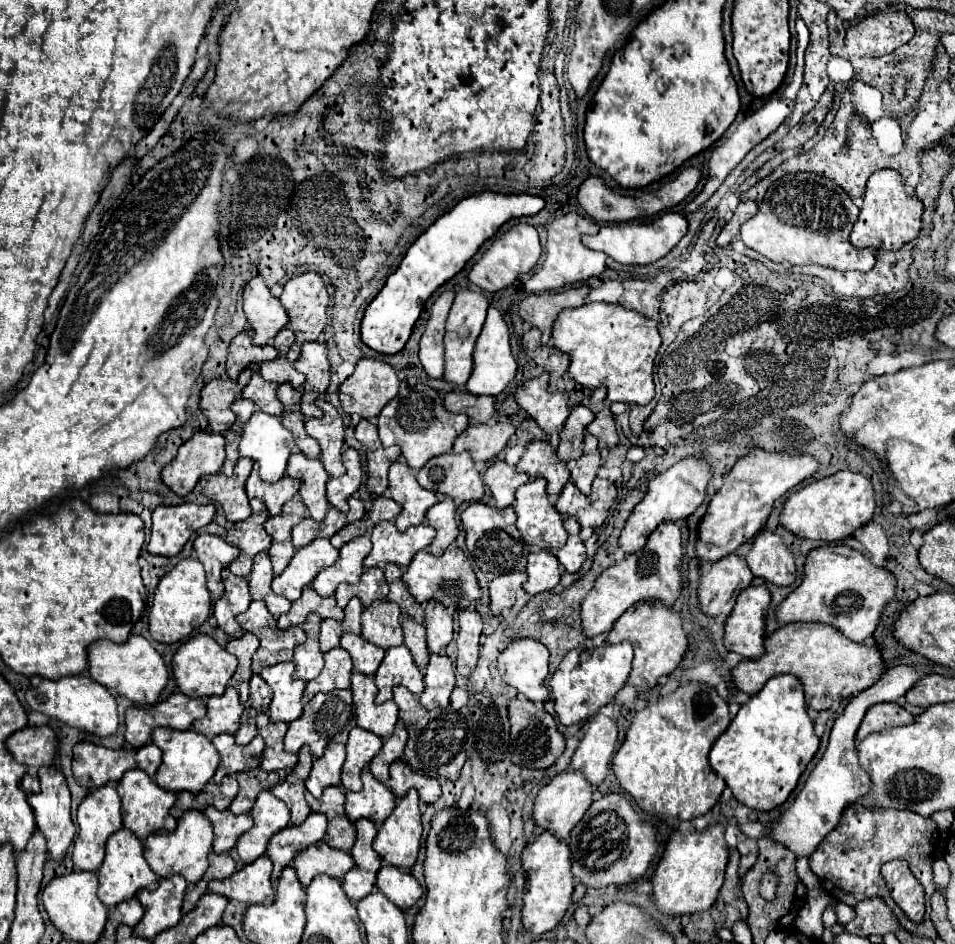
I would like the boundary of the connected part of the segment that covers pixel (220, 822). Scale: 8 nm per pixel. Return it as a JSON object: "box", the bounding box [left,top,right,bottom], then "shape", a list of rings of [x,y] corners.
{"box":[204,806,252,854],"shape":[[[208,806],[204,810],[208,820],[214,826],[214,852],[222,854],[236,846],[238,838],[252,828],[252,816],[250,814],[232,814],[230,810],[216,810],[214,806]]]}

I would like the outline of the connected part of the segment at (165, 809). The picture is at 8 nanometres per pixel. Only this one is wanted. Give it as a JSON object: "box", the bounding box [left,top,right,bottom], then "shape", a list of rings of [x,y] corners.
{"box":[116,770,178,840],"shape":[[[128,770],[122,780],[116,784],[116,790],[122,798],[122,820],[124,828],[132,830],[140,840],[146,840],[150,834],[158,830],[174,830],[178,820],[170,816],[170,808],[174,806],[178,794],[160,788],[144,770]]]}

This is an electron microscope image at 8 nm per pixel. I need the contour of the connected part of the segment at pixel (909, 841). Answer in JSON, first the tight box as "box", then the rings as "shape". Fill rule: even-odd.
{"box":[810,804,936,906],"shape":[[[852,804],[844,810],[840,824],[814,850],[810,858],[810,868],[832,898],[848,906],[856,906],[860,900],[868,900],[872,896],[878,896],[886,902],[892,898],[888,896],[888,886],[882,878],[882,866],[890,860],[902,858],[910,862],[910,868],[918,882],[922,882],[928,900],[936,892],[932,880],[934,832],[936,822],[932,818],[916,816],[916,812],[894,808],[868,810],[864,806]]]}

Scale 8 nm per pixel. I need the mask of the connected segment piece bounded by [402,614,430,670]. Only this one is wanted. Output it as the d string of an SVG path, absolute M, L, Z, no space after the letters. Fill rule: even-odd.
M404 614L402 616L402 628L404 628L404 644L412 652L416 666L420 670L424 670L428 666L428 658L430 658L430 650L426 646L426 628L424 628L424 624L416 624L416 620L412 620L412 616Z

